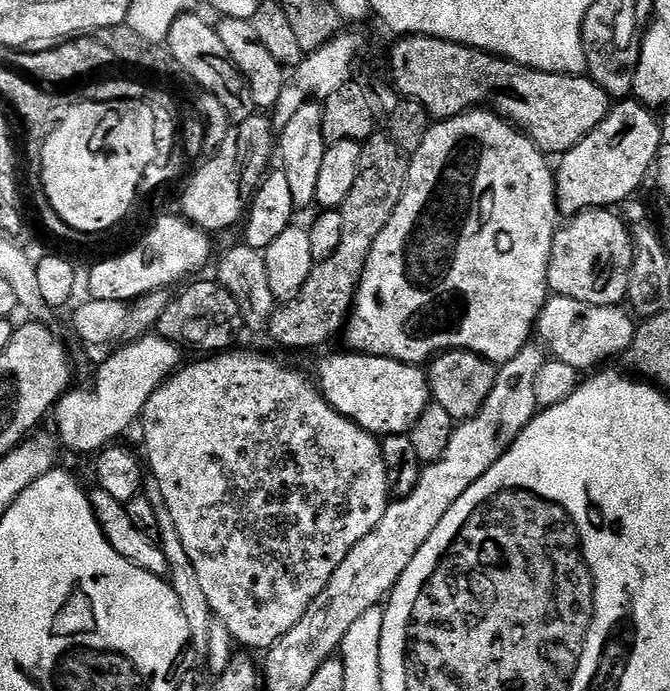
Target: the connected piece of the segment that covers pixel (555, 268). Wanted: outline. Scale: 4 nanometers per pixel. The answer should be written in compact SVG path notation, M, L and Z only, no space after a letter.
M591 208L588 212L580 212L565 219L557 227L548 263L548 291L551 295L574 298L574 302L586 302L590 306L614 308L625 303L628 295L628 275L632 273L634 262L632 233L629 225L624 225L614 213L615 211L607 208Z

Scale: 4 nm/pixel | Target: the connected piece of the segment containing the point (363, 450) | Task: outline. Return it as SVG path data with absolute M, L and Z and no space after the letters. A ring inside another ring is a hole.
M229 350L207 358L193 359L196 360L193 364L185 363L177 368L164 384L150 394L142 417L143 455L151 479L156 480L162 490L166 510L170 510L170 518L174 518L174 530L178 530L182 547L198 573L198 583L206 594L206 602L210 602L213 617L220 620L226 630L230 630L237 645L248 650L267 650L278 642L278 638L282 638L282 634L286 634L286 630L297 624L298 618L302 618L306 610L310 610L310 602L314 602L314 598L326 590L326 582L330 582L334 570L342 566L342 558L346 558L346 554L350 554L350 550L354 550L354 546L358 546L358 542L362 542L362 538L366 538L366 534L370 534L370 530L382 522L382 514L386 514L390 497L386 486L386 462L377 437L332 409L324 401L319 387L309 377L308 381L302 373L287 368L282 361L272 356L263 356L260 352L236 351Z

